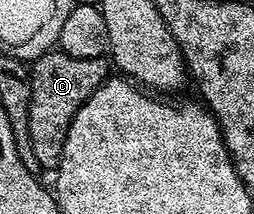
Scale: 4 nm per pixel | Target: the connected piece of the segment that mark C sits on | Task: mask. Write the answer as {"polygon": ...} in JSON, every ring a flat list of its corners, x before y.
{"polygon":[[53,50,31,61,30,71,30,150,34,150,34,158,41,169,44,167,55,170,60,167,62,146,74,114,78,114,78,110,87,102,90,94,94,94,94,90,98,90,98,86,102,86,105,80,109,79,110,64,104,56,74,58,65,52]]}

